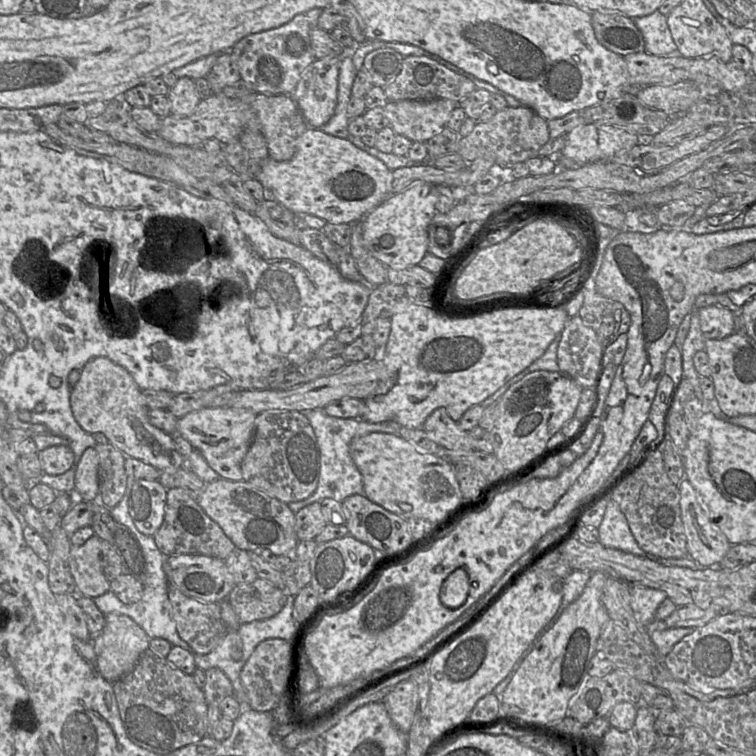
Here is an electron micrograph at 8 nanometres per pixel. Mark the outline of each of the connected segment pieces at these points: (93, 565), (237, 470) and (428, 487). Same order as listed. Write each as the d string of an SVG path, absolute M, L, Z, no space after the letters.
M96 535L81 546L72 546L69 566L77 587L77 596L95 598L110 591L101 561L102 541Z
M231 407L204 408L179 418L176 433L203 455L221 478L243 481L241 462L253 439L256 416L250 411Z
M369 433L350 445L353 461L363 478L363 495L405 520L420 518L436 524L464 505L454 466L421 451L400 435Z

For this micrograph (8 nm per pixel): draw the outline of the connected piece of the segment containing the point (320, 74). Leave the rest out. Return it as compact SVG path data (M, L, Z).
M343 47L340 55L316 58L301 73L292 98L310 127L321 127L333 116L337 105L339 68L347 56L352 58L352 48Z

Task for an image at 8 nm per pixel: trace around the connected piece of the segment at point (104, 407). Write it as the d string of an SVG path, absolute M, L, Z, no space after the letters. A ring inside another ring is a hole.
M96 357L82 367L81 376L70 391L70 405L74 418L83 430L89 434L102 433L107 437L110 444L126 457L138 459L160 472L169 468L180 468L183 457L176 450L172 436L150 423L149 409L141 389L127 370L110 359Z

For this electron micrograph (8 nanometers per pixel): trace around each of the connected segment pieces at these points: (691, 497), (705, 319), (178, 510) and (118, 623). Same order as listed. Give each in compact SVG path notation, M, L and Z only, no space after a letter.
M685 479L678 485L681 517L687 538L688 557L708 568L717 565L731 543L711 519L711 514L691 483Z
M724 306L697 309L701 331L706 340L721 340L734 334L734 315Z
M183 489L167 490L164 520L153 539L166 556L203 555L223 561L236 549L222 528L214 522Z
M117 613L106 615L103 630L92 638L98 668L103 678L114 683L129 673L142 654L149 649L149 642L150 638L145 631L130 617Z

